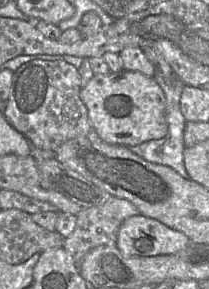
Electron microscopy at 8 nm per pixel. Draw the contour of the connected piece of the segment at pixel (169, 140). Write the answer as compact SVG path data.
M177 79L173 83L162 83L161 88L166 98L167 134L156 140L150 140L139 145L129 147L143 159L174 169L183 178L189 178L184 164L183 132L186 120L180 109L180 97L184 84Z

